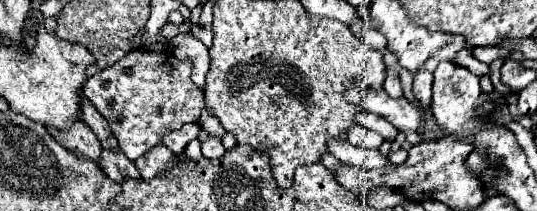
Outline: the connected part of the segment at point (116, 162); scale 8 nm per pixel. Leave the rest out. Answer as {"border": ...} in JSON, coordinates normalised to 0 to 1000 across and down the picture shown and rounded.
{"border":[[[190,706],[182,782],[190,801],[190,820],[212,858],[227,858],[227,839],[261,839],[253,782],[227,725],[227,716],[201,716]]]}

